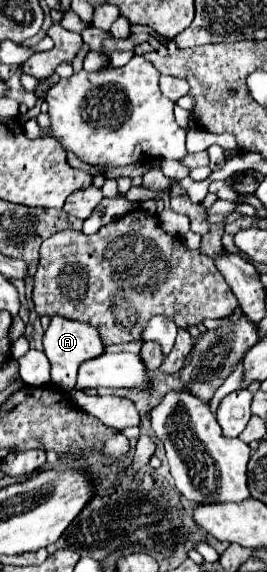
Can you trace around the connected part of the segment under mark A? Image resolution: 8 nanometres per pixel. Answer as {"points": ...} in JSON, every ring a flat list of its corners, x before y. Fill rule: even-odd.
{"points":[[53,316,43,334,43,352,51,362,51,380,65,390,73,390,81,360,89,360,93,356,103,354,103,344,101,344,99,332,93,326,67,320,63,316]]}

